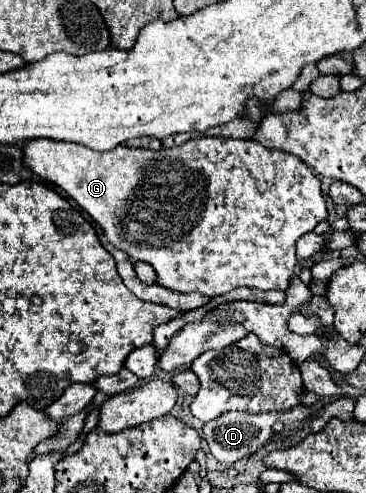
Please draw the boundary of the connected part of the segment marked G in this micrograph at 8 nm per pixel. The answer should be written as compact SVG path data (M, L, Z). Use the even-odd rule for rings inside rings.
M200 136L200 138L192 138L192 140L184 142L182 146L162 148L158 152L142 150L142 148L128 148L128 146L116 146L114 150L108 150L108 152L94 152L82 144L50 142L50 140L26 142L22 148L24 148L26 166L34 174L38 174L40 178L62 188L72 200L76 200L92 216L94 222L100 224L100 228L104 230L110 244L124 250L136 262L150 264L156 270L156 276L158 276L156 282L174 292L200 292L200 294L206 294L212 298L212 296L226 294L240 286L248 286L248 288L256 288L256 290L286 290L286 286L290 286L290 278L292 278L294 266L298 262L296 260L296 240L300 236L312 232L316 228L316 224L326 220L326 216L328 216L326 202L320 192L320 178L300 158L294 158L288 152L268 150L262 144L258 144L256 140Z

